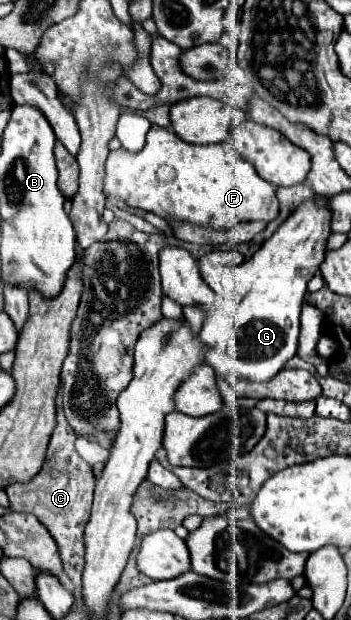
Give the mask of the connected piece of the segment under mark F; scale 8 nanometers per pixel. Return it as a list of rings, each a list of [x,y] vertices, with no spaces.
[[[153,125],[141,151],[111,151],[105,163],[105,197],[123,199],[129,207],[141,207],[163,219],[183,219],[213,229],[229,229],[241,221],[271,221],[279,203],[275,187],[263,181],[251,163],[223,143],[189,145],[175,131]]]

